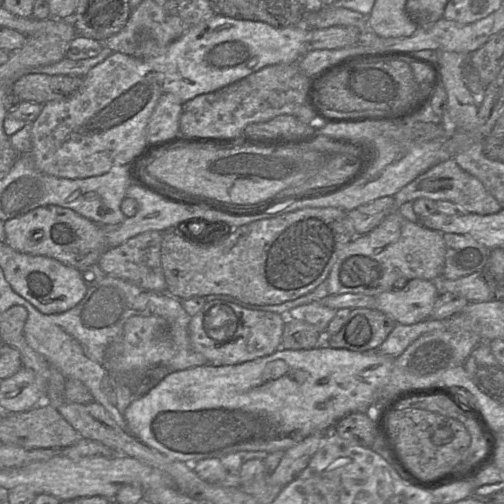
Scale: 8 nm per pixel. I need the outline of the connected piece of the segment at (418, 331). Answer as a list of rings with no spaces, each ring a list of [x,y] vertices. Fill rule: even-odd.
[[[431,318],[411,325],[396,324],[377,350],[382,354],[397,358],[420,336],[444,327],[445,321]]]

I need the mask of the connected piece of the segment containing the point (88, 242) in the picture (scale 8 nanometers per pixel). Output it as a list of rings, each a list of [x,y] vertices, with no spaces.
[[[56,205],[41,206],[4,223],[5,244],[17,252],[46,256],[66,266],[84,269],[97,264],[109,248],[105,228],[77,212]]]

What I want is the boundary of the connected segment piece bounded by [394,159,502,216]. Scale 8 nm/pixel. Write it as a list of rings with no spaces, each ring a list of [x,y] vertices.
[[[453,159],[438,163],[398,191],[394,195],[396,209],[419,198],[427,198],[435,202],[439,200],[450,201],[463,208],[468,214],[485,216],[499,213],[502,210],[498,201],[485,186],[476,177],[460,168]]]

